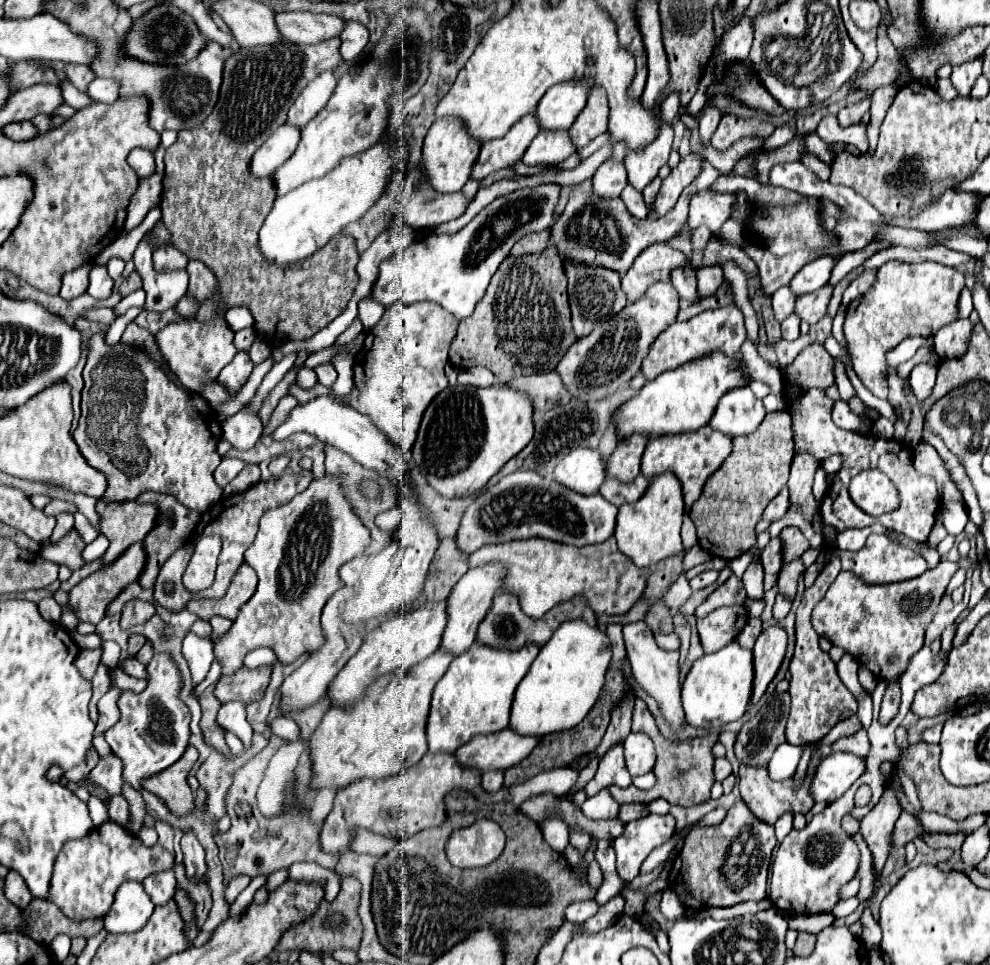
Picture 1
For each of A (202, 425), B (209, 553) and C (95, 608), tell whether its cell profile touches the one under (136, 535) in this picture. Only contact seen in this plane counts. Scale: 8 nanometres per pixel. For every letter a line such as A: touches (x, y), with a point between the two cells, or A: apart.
A: touches (117, 503)
B: apart
C: touches (121, 554)

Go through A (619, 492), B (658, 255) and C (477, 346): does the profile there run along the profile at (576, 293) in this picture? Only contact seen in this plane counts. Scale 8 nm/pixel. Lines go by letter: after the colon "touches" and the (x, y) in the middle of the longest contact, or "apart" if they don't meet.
A: apart
B: touches (623, 289)
C: touches (568, 299)

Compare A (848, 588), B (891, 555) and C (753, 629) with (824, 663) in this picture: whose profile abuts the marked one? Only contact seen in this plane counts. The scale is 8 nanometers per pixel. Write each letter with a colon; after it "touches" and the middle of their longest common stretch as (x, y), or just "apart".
A: touches (817, 604)
B: touches (839, 559)
C: apart

